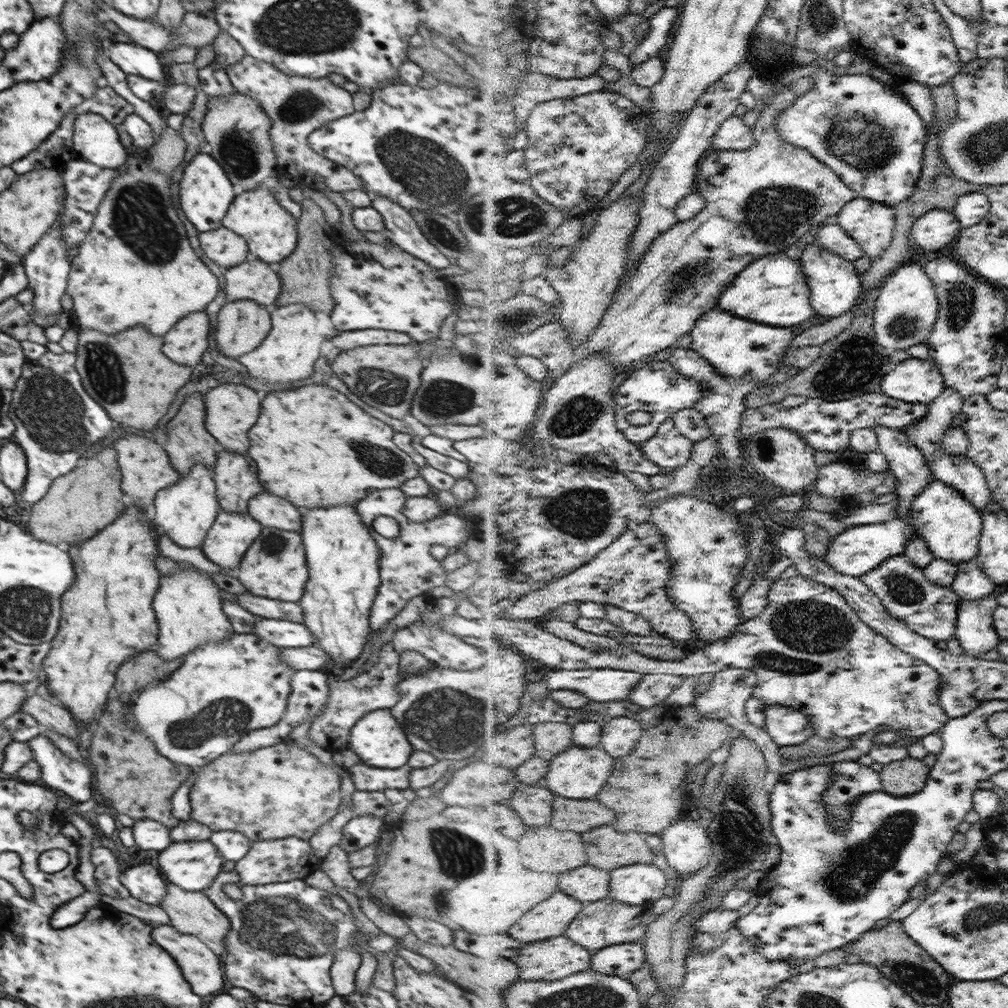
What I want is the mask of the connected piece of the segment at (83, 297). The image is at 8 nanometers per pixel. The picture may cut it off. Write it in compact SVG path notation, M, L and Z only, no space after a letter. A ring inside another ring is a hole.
M143 154L126 157L116 168L117 176L113 176L108 191L97 205L85 238L77 246L65 289L71 297L76 330L91 329L114 336L116 331L143 324L151 334L162 337L183 316L203 311L217 294L216 276L193 253L183 223L171 203L170 176L151 169L147 156Z

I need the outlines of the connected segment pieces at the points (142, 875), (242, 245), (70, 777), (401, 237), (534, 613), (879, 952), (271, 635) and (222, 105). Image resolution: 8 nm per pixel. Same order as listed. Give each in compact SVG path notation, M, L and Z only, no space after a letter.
M147 864L127 868L119 874L118 880L129 890L129 896L145 904L159 905L165 897L165 883L160 872Z
M223 226L198 232L198 241L205 256L226 269L250 257L245 239Z
M42 733L27 740L27 744L31 749L32 759L39 765L40 778L38 783L51 790L59 790L79 803L90 799L91 773L87 765L65 757Z
M371 194L370 204L382 216L383 231L380 233L388 241L433 269L450 265L448 258L423 236L408 210L378 194Z
M651 522L632 524L613 544L601 551L589 563L563 578L539 587L534 591L525 591L520 597L505 597L506 618L522 620L543 618L559 604L571 602L598 602L614 604L629 612L636 612L650 620L656 634L687 642L695 636L694 621L669 595L669 580L673 578L673 560L670 559L666 545L666 536Z
M893 920L879 930L868 931L862 938L842 948L845 952L857 954L863 963L879 967L883 974L904 988L920 1006L946 1004L951 978L935 962L927 951L905 931L903 921Z
M258 617L251 634L281 648L305 647L314 644L314 636L303 623Z
M235 90L232 95L208 98L206 113L202 118L202 133L214 158L231 182L234 194L262 185L267 177L276 176L276 154L267 132L272 127L271 119L259 103L250 96Z

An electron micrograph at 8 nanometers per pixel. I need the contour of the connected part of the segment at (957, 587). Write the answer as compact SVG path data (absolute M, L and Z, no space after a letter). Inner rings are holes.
M976 558L967 563L959 563L957 567L957 574L950 588L957 593L960 600L977 600L997 591L997 586L979 568Z

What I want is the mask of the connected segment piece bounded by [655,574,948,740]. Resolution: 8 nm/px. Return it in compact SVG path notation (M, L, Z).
M797 574L786 579L777 578L769 591L768 607L757 618L745 620L741 623L737 627L736 632L728 636L728 638L706 645L702 649L692 650L687 657L678 661L657 659L655 662L660 672L689 677L699 677L705 673L715 674L733 668L753 670L758 676L758 683L754 690L756 698L760 699L766 705L781 703L782 705L785 704L806 713L811 724L814 724L816 734L823 738L848 737L852 740L861 734L867 734L867 732L871 732L871 730L875 730L875 728L883 725L891 731L903 732L901 737L904 737L904 734L906 734L906 737L912 736L921 739L928 734L939 734L948 719L945 709L941 707L941 704L937 704L937 692L935 690L937 690L937 684L940 683L938 672L935 672L923 660L919 660L919 657L915 657L911 653L905 652L903 649L895 646L886 636L883 636L883 633L871 628L871 625L868 625L858 615L858 612L855 612L855 609L851 608L851 605L842 593L805 575Z

